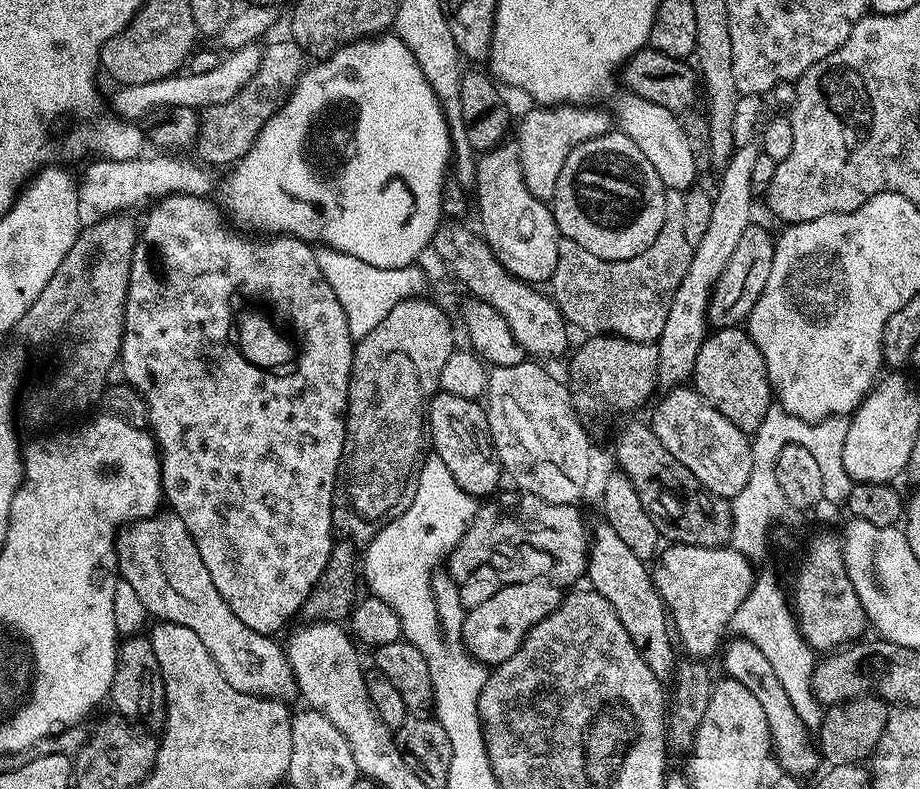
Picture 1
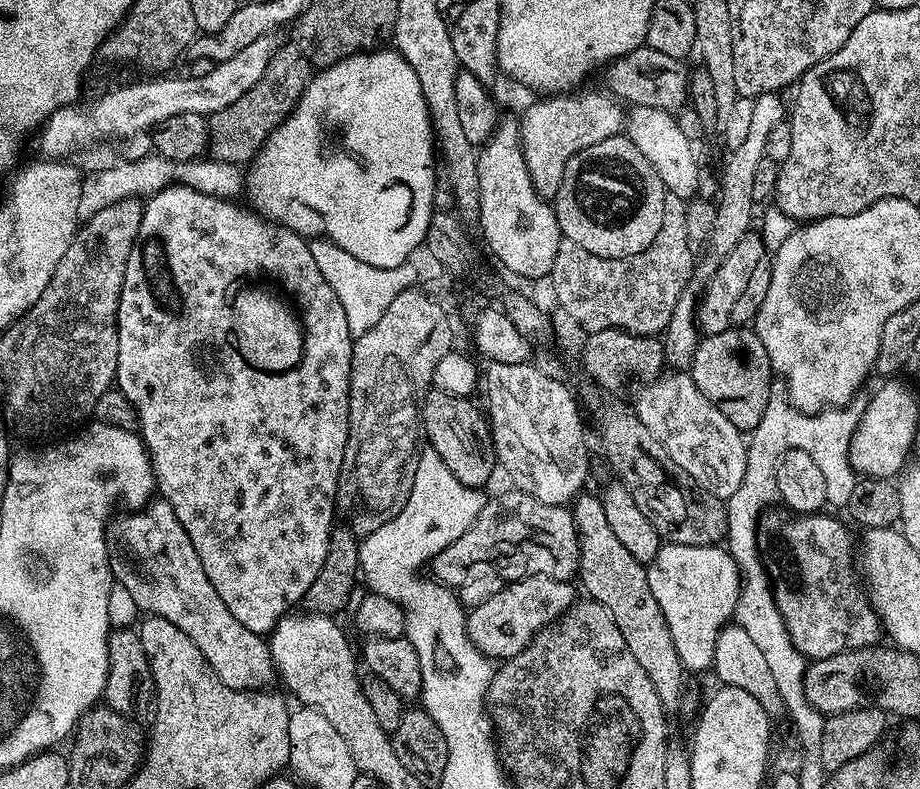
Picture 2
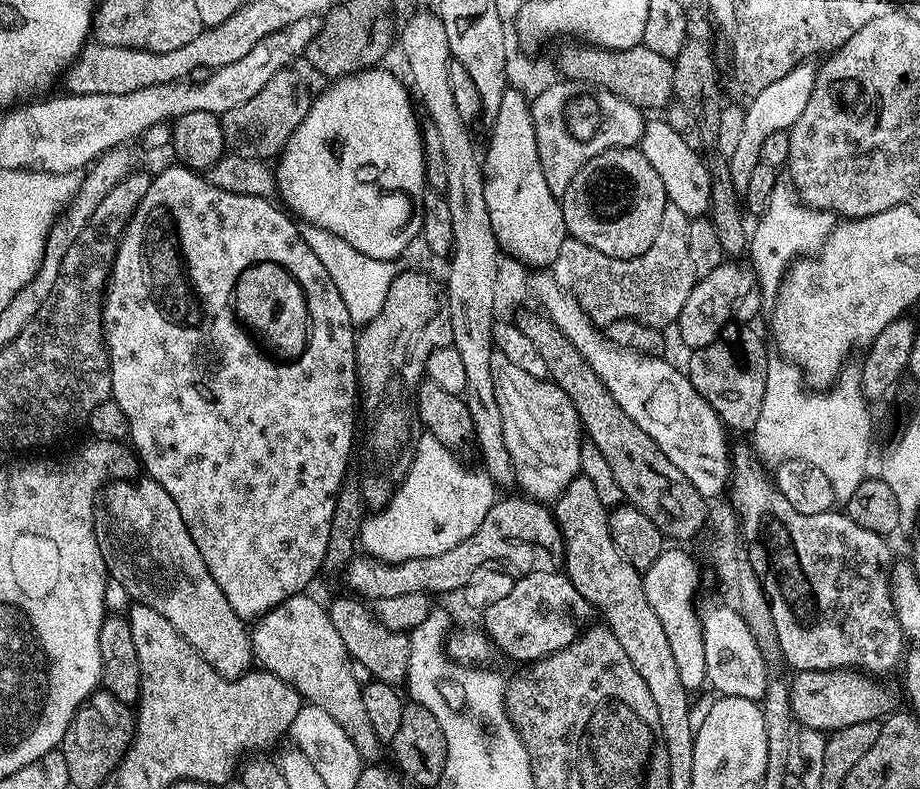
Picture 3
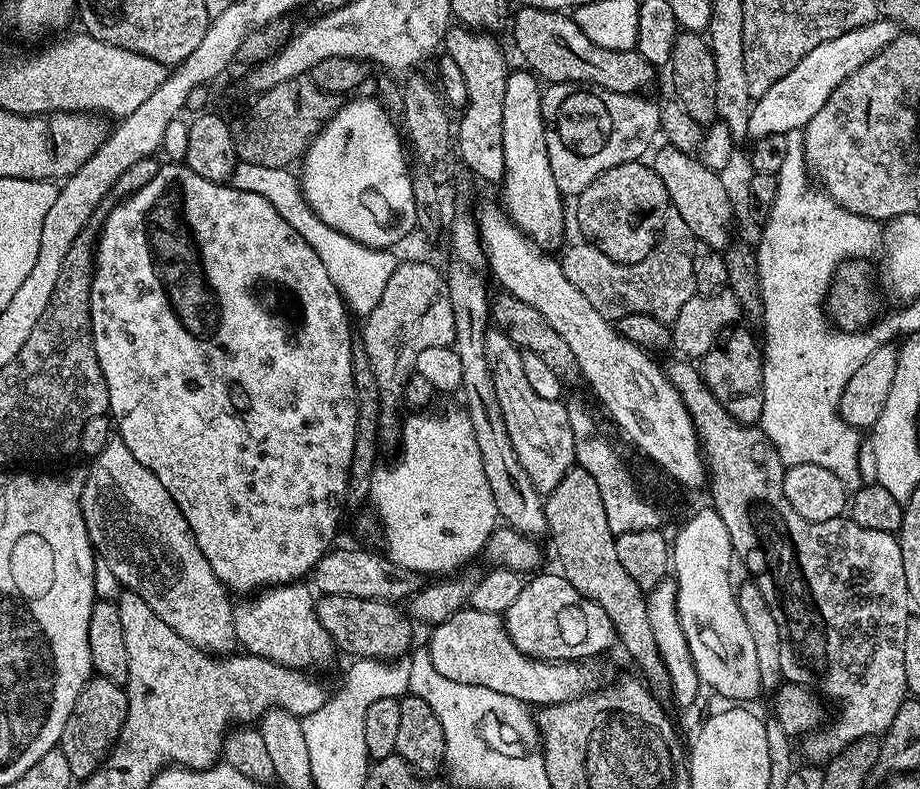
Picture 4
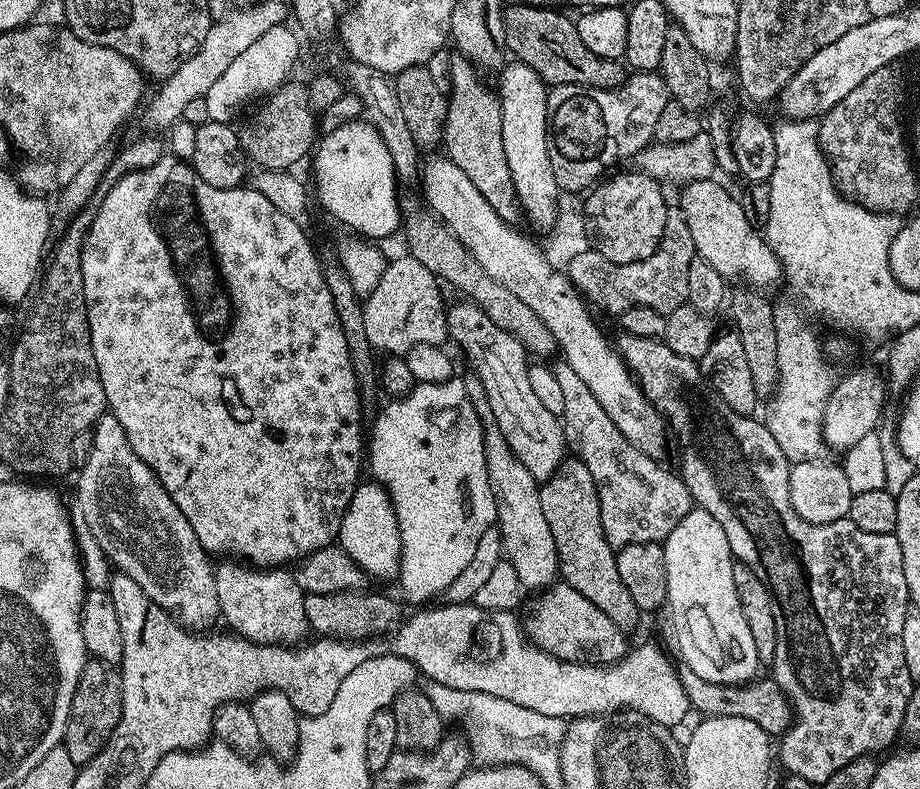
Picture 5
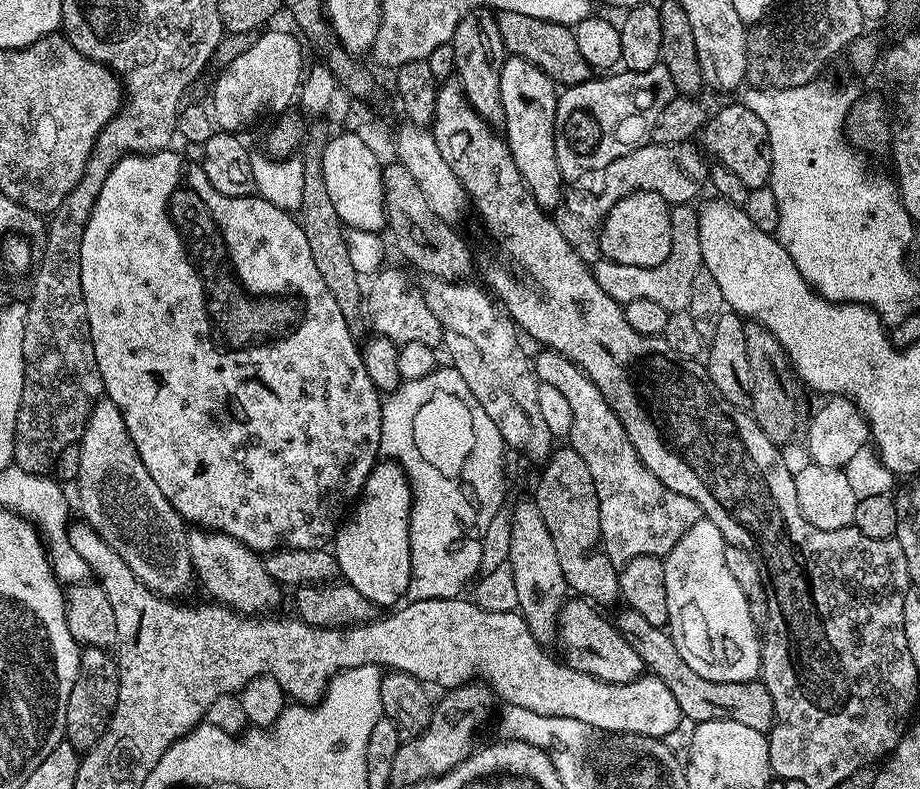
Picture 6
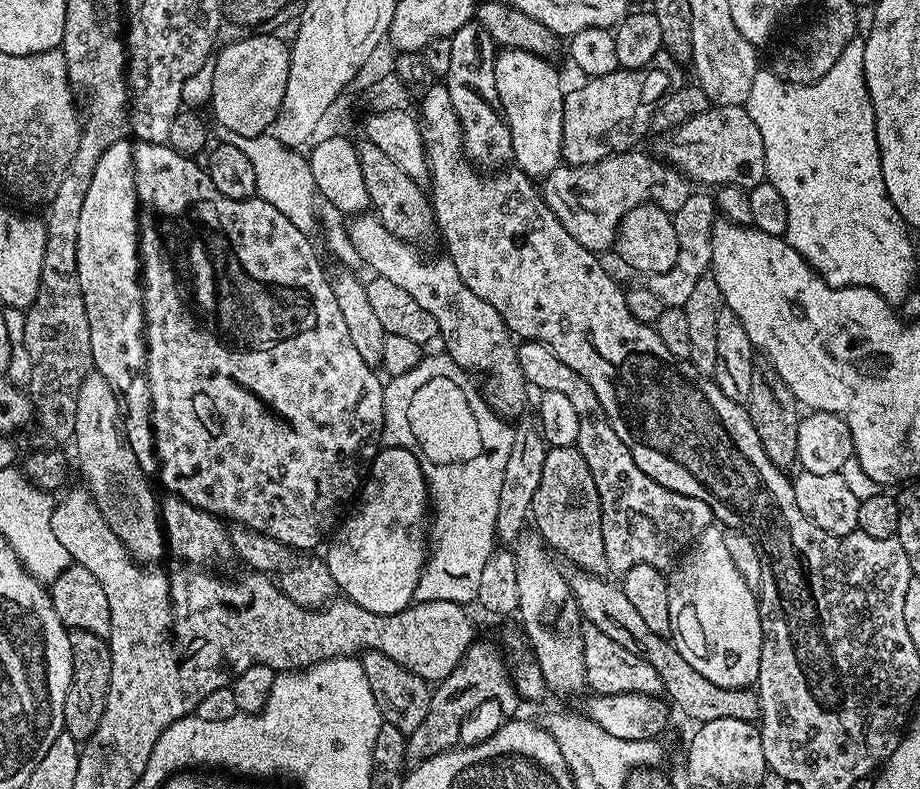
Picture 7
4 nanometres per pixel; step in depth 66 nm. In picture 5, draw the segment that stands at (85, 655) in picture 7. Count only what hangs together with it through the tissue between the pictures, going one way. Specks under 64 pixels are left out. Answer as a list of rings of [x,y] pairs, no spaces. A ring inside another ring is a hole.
[[[99,662],[85,663],[76,693],[70,706],[62,747],[70,753],[70,758],[78,766],[89,764],[92,759],[104,751],[106,738],[112,736],[114,725],[120,720],[122,710],[122,682],[120,673],[113,665]]]

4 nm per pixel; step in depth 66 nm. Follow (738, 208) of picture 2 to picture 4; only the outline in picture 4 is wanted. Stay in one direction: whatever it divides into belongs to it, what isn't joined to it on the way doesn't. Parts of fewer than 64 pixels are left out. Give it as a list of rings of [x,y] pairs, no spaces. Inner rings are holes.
[[[878,18],[872,24],[838,34],[838,38],[830,38],[830,42],[822,42],[822,46],[814,46],[814,50],[810,50],[810,54],[806,54],[806,58],[802,58],[794,70],[790,70],[790,74],[778,78],[778,82],[774,82],[766,94],[755,97],[749,114],[749,137],[757,141],[764,136],[799,133],[826,104],[826,98],[830,98],[832,91],[851,72],[878,55],[897,34],[897,25],[891,20]]]

